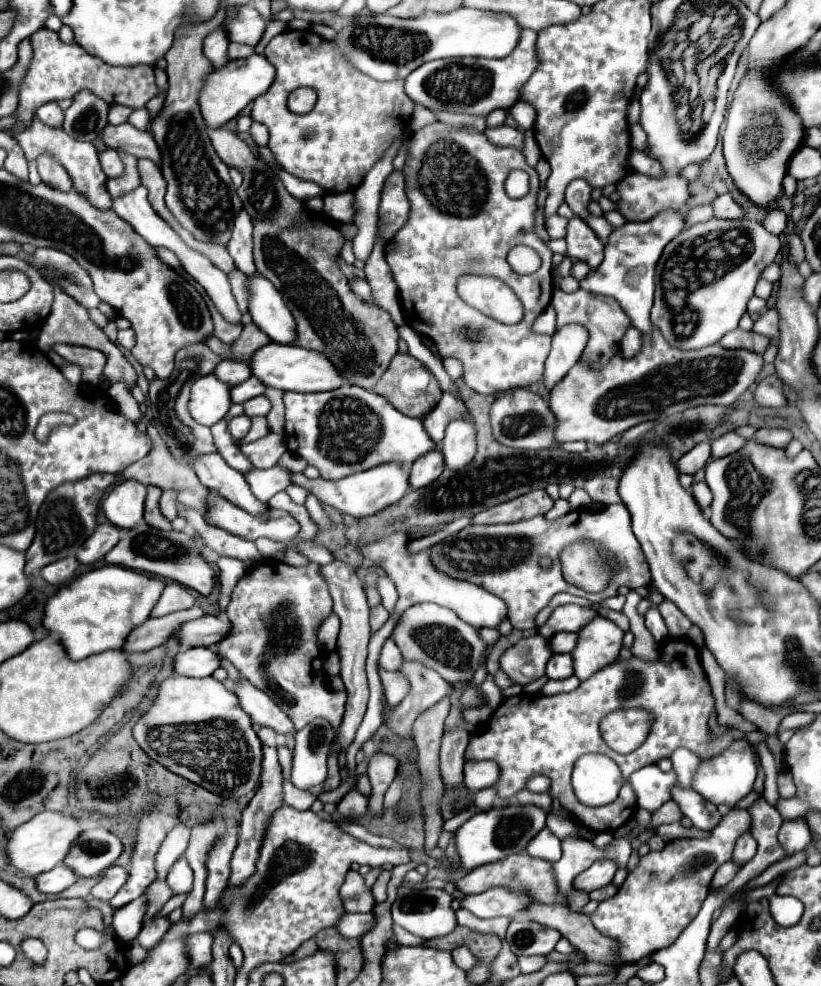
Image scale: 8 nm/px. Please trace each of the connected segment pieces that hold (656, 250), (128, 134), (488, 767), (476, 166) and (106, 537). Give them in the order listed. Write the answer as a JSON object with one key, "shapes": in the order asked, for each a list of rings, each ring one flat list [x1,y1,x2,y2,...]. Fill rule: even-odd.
{"shapes":[[[675,211,659,213,657,217,645,223,625,223,621,227,615,227,605,243,603,263,581,281,581,289,597,295,615,297,621,309,631,317,631,325,651,335,653,325,649,321,649,311,653,305,653,291,655,291,655,265,665,245,675,235,679,235,683,227,685,227,683,213,675,213]],[[131,123,121,125,105,125,103,143,111,149,121,149,125,153,135,155,137,159,147,157,159,165,159,149,149,131,139,131]],[[491,761,485,763,465,763,465,789,469,793,493,787,499,777,499,767]],[[435,121,411,133,407,145,407,159,403,167,405,191,411,201,411,217,407,225,385,245,385,259,391,267,393,281,399,289,401,307,405,313,405,323,413,327,423,337,435,341,443,357,455,357,463,363,463,379,477,393,501,393,507,389,529,387,543,377,543,365,551,349,549,335,537,335,531,331,533,321,545,311,553,293,551,277,551,249,535,233,535,213,537,213,537,191,539,177,533,167,527,165,521,149,515,147,497,147,487,141,485,133,479,133,473,127,449,125],[511,169,523,169,531,177,531,189,521,199,507,197,503,183],[515,245,529,245,541,255,541,267,531,275,519,275,507,263,507,253],[463,273,473,275,491,275,505,281,519,301,525,307,525,317,517,325,503,325,475,307,467,305,457,295,457,277]],[[103,523,97,525,95,533,77,549,77,561,81,565,93,565,97,561,101,561,121,539,121,529,111,525,111,523]]]}

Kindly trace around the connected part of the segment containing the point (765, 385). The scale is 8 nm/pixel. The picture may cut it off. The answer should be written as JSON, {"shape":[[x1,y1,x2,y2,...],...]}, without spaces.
{"shape":[[777,375,765,377,755,389,755,399,763,407,783,407,783,405,787,405,787,397,783,393,783,381]]}

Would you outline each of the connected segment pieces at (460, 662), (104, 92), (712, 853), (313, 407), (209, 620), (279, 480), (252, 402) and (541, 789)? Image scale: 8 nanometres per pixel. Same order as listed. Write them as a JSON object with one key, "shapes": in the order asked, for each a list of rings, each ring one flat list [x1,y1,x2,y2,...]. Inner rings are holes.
{"shapes":[[[419,603,409,607,391,637,395,643,399,643,399,649,407,661,423,663,451,685,457,681,471,681,487,651,487,643,481,639,475,627,461,621,451,609,435,603]],[[39,29,37,33,31,35,33,43,33,61,31,69,21,85,21,101,19,109,15,111,19,115,19,123,9,129,13,135,19,129,25,129,31,119,35,117,35,111,45,103,53,99,71,99,79,91,91,91,105,103,113,105,127,105,133,109,145,107,145,103,159,95,157,85,155,85,155,73,153,67,149,65,137,65,137,67,111,67,105,61,99,61,99,57,89,55,81,45,77,43,63,43,55,31,49,29]],[[731,809,709,839,675,839,661,851,649,851,641,857,619,893,599,903,597,911,591,915,595,929,617,941,621,963,637,963,639,959,665,949,679,937,699,913,717,867,731,859,737,837,749,831,749,825,751,819,745,809]],[[343,385,329,393,283,393,285,401,285,441,289,451,303,457,321,471,323,479,341,479,351,473,371,469,383,461,411,465,423,453,435,449,421,421,397,411,385,397,355,385],[323,413,323,443,321,443]],[[203,615,189,625,183,625,175,637,185,647,213,647,231,633,231,621,217,615]],[[271,467,271,469,265,469,265,471,259,471,259,469,253,469,249,473,245,473,245,481,249,481,249,487,251,487,251,493,267,503,275,493,279,491,285,491,289,487,289,471,285,471,283,467]],[[265,395,253,397,249,401,243,403,243,409,247,413,247,417,257,417,257,415,267,415,271,411,271,401]],[[543,775,531,777,529,783,527,783,527,789,533,791,533,793,547,793,549,787,551,787,551,779,549,777,543,777]]]}

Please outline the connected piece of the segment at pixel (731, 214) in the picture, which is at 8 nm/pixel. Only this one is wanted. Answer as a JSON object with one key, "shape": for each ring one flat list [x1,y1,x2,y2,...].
{"shape":[[729,193,725,195,719,195,715,201,713,201,713,211,715,211,715,217,717,219,741,219,743,217,743,209,733,201,733,197]]}

